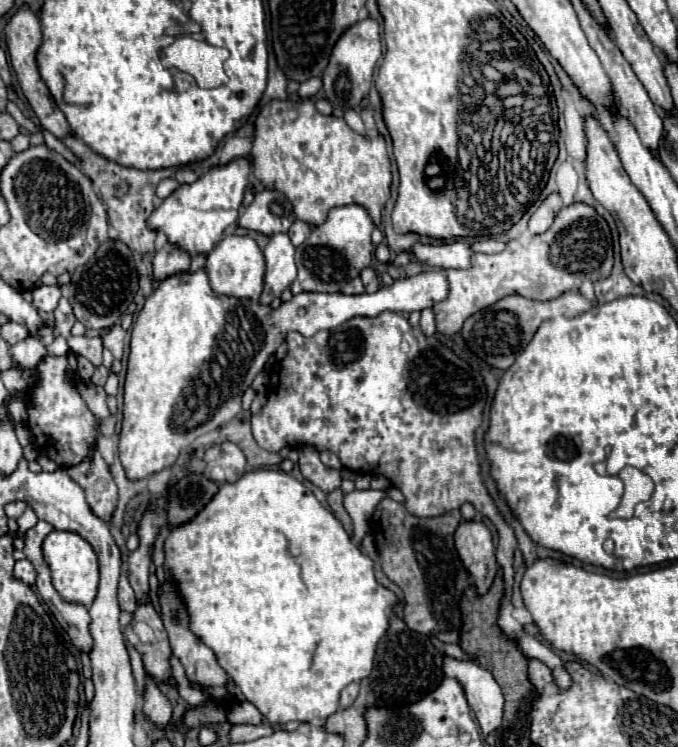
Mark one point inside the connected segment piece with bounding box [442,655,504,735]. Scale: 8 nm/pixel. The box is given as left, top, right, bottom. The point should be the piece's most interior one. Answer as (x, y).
(484, 696)

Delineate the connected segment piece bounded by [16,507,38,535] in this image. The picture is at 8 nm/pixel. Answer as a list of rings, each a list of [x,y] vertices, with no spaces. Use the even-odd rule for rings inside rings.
[[[28,507],[28,509],[22,513],[22,517],[16,521],[16,523],[18,523],[18,535],[24,535],[30,527],[36,525],[36,521],[38,521],[38,517],[36,517],[34,511]]]

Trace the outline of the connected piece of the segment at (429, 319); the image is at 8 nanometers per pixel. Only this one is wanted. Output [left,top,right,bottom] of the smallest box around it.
[420,309,436,335]

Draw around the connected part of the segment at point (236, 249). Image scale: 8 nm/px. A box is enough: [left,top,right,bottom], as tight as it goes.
[206,235,264,299]

